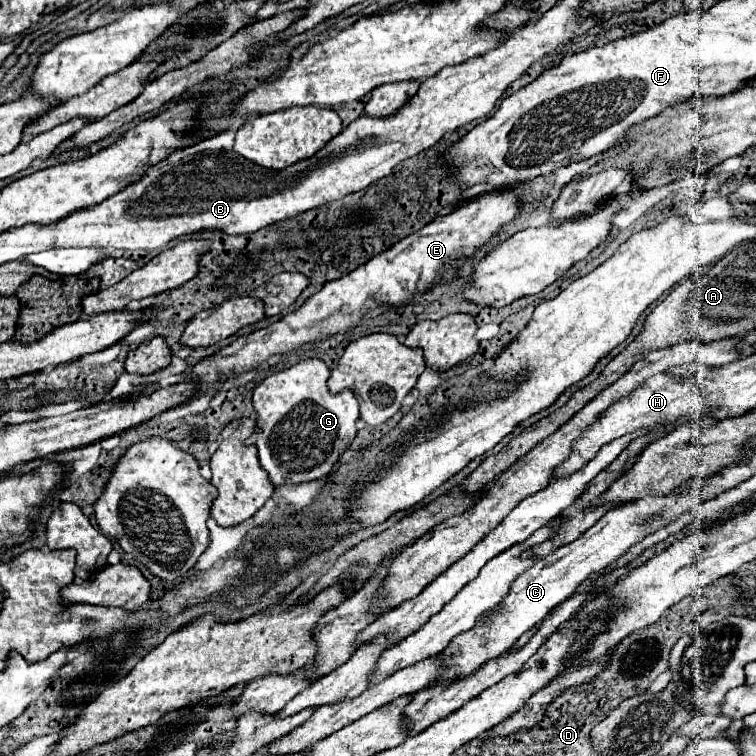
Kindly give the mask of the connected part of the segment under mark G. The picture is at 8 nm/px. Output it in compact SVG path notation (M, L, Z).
M309 358L309 360L301 360L299 364L287 370L271 374L253 390L257 432L247 440L247 444L257 446L259 462L275 486L303 484L303 482L325 478L327 474L333 472L341 454L351 446L357 434L355 422L359 418L359 402L355 400L351 390L345 390L339 396L331 396L327 388L327 378L329 378L329 368L321 360Z

